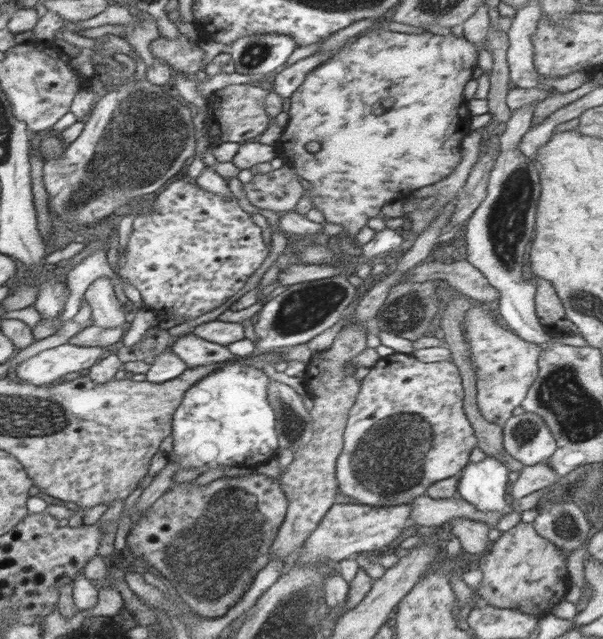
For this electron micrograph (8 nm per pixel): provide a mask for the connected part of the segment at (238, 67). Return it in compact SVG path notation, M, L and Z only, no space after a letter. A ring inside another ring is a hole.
M251 34L235 39L232 43L200 41L204 50L204 62L208 64L217 54L231 54L235 72L239 74L265 75L283 66L293 54L296 40L281 34Z

